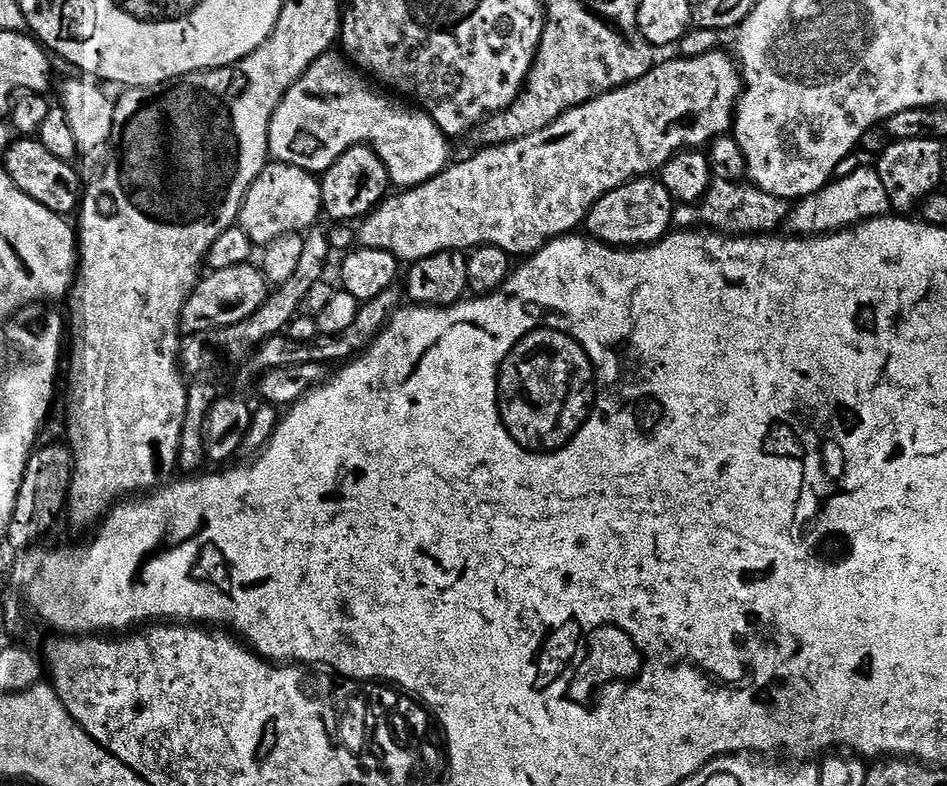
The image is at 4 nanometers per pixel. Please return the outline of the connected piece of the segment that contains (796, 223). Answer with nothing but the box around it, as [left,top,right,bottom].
[786,167,889,235]

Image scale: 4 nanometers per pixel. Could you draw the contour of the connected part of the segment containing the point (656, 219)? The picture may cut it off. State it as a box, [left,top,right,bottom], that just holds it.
[586,178,674,250]

